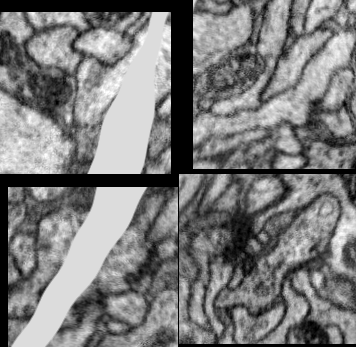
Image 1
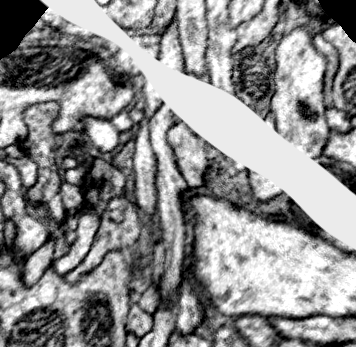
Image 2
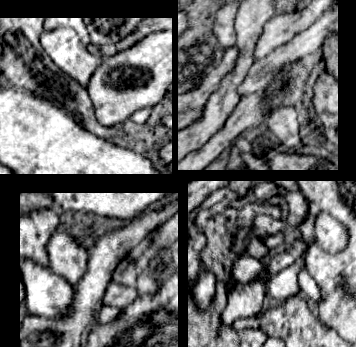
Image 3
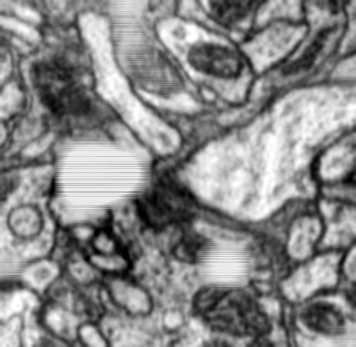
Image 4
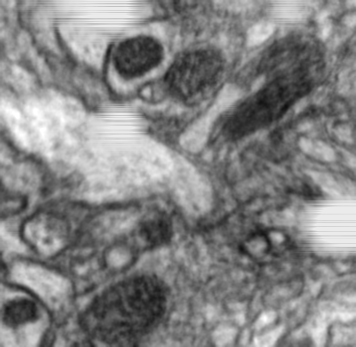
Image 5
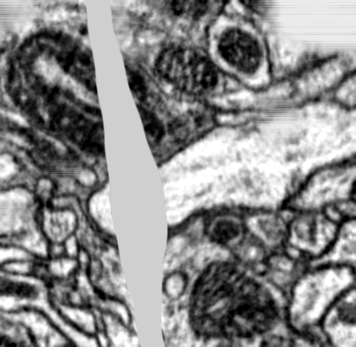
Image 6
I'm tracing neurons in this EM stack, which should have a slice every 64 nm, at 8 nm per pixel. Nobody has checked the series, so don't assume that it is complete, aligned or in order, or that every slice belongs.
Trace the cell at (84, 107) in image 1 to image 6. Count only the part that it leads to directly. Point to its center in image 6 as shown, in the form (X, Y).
(236, 48)

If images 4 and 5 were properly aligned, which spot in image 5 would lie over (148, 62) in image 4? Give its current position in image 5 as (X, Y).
(203, 68)

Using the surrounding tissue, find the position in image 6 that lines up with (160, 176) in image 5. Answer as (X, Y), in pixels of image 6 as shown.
(217, 172)

